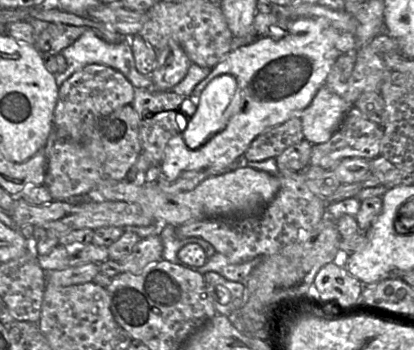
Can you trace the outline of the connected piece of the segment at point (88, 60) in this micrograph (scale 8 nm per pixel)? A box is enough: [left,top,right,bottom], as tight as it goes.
[54,29,153,89]

